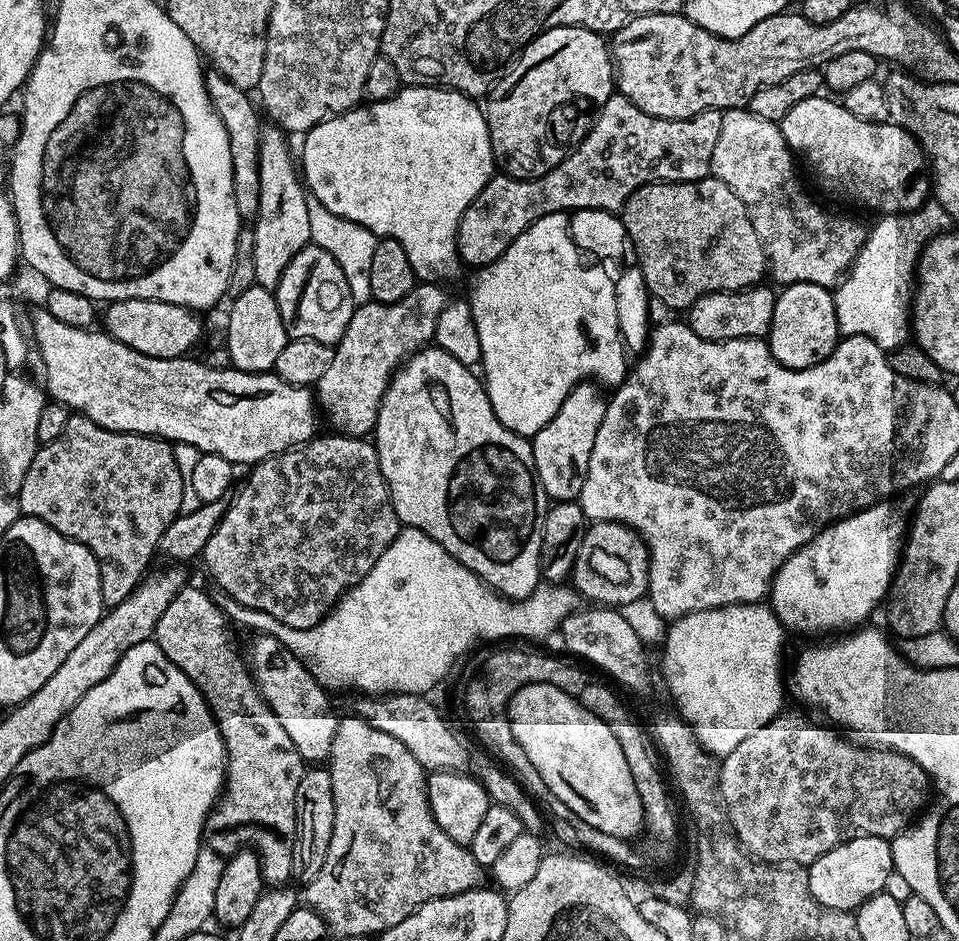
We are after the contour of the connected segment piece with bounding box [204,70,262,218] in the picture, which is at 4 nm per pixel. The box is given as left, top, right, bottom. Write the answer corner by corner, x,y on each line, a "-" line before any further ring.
208,70
204,72
206,94
218,114
222,118
222,126
226,126
226,138
230,138
230,166
234,178
234,206
238,206
241,218
254,218
258,214
258,194
260,193
260,167
258,166
258,150
260,149
260,133
262,131
261,113
258,104
252,100
245,89
234,86
230,78
221,72

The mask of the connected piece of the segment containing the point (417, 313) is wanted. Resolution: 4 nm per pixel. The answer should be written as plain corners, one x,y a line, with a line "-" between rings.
420,282
410,290
410,294
406,294
406,298
393,304
369,302
353,307
350,326
346,326
346,334
342,334
340,341
333,347
330,367
326,369
326,374
322,374
322,378
318,378
314,386
319,411
323,419
325,416
336,427
333,429
337,433
364,438
375,429
380,403
388,389
388,381
408,357
433,343
438,314
450,299
449,293
444,293
442,289
440,284

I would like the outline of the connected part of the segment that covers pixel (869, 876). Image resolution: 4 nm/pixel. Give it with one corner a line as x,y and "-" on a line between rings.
863,836
844,840
834,850
826,850
822,858
807,865
810,894
830,910
852,912
861,908
871,896
884,891
892,867
892,846
885,837

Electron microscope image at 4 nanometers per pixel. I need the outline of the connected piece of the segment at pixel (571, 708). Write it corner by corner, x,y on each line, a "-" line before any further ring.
527,684
522,686
512,696
507,710
510,729
514,730
514,738
522,750
526,750
526,756
530,763
538,770
546,786
551,793
563,802
566,807
582,818
587,826
602,834
613,835
614,838
625,842
632,842
639,832
645,831
644,816
642,810
642,798
638,798
638,788
635,786
634,777
630,774
629,763
618,746
618,741
609,725
590,714
586,706
580,704
579,699
562,690
558,686
549,684

